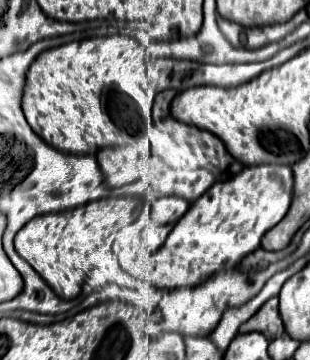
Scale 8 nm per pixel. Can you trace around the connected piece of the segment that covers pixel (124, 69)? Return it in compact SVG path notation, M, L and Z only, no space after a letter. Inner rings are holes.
M95 37L77 43L67 43L49 51L43 51L27 71L27 83L23 91L23 113L31 129L51 147L65 153L95 155L103 147L121 145L115 123L109 117L107 101L101 101L105 89L125 93L133 103L141 97L153 105L153 89L147 87L147 73L137 73L135 65L145 65L145 59L125 59L117 45L133 45L131 37ZM143 93L143 95L139 95ZM147 93L147 95L145 95Z

